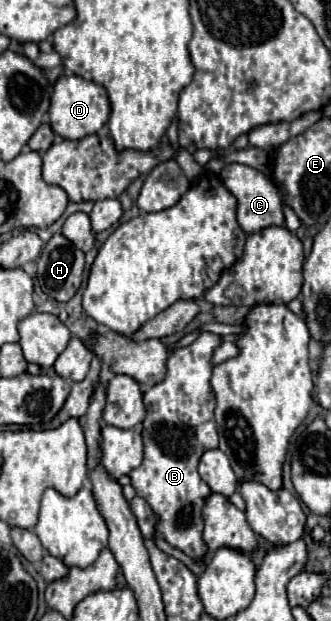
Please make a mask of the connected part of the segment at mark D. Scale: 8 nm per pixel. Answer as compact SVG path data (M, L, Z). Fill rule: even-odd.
M66 74L66 76L60 76L58 82L54 84L48 114L50 114L50 126L52 126L54 134L62 136L64 140L80 140L88 134L96 134L108 122L110 102L108 102L106 90L102 86L88 82L80 76Z

